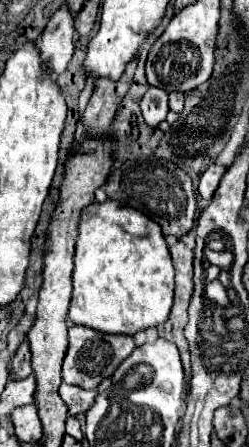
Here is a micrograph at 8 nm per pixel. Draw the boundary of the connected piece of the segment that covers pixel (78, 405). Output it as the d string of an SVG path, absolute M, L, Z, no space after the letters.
M107 377L103 379L99 387L93 389L93 391L85 391L85 389L81 389L81 387L63 383L63 385L59 387L59 391L61 391L61 399L63 399L63 401L67 403L67 407L69 407L69 415L85 413L85 411L93 405L95 397L97 397L99 393L103 393L103 389L111 387L111 383L111 377Z

